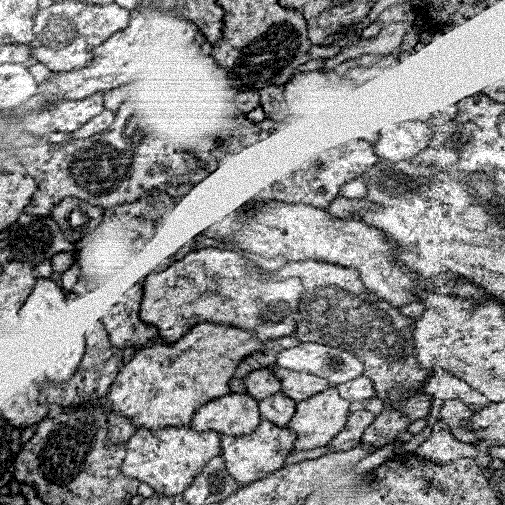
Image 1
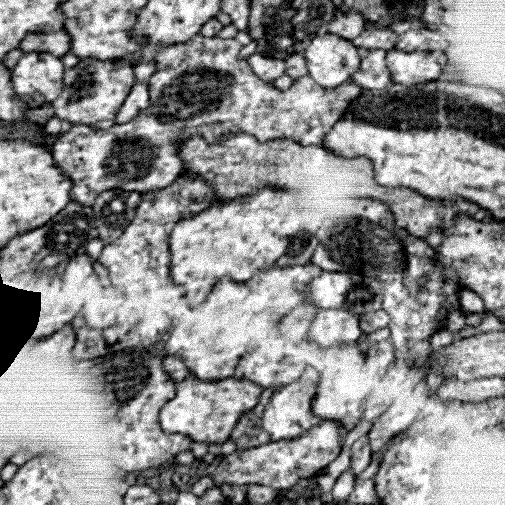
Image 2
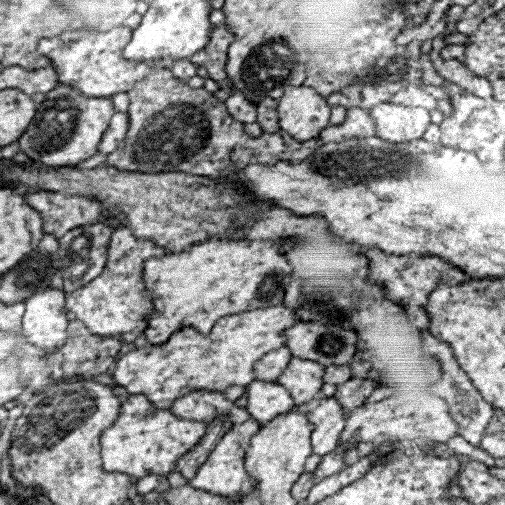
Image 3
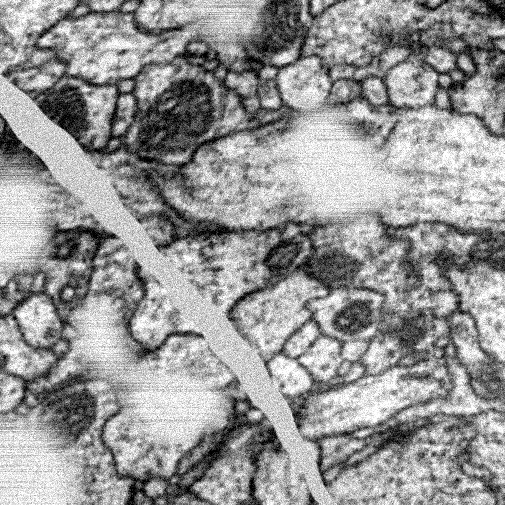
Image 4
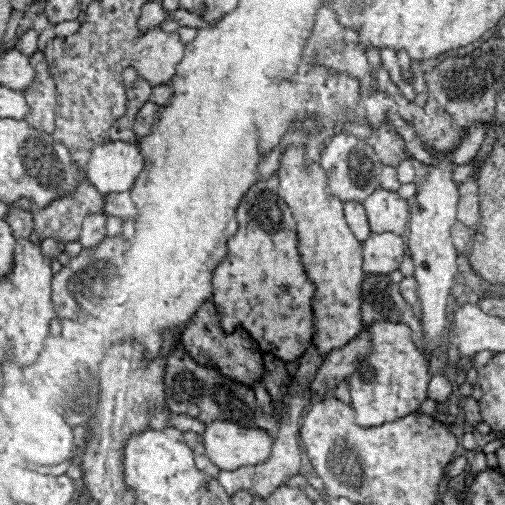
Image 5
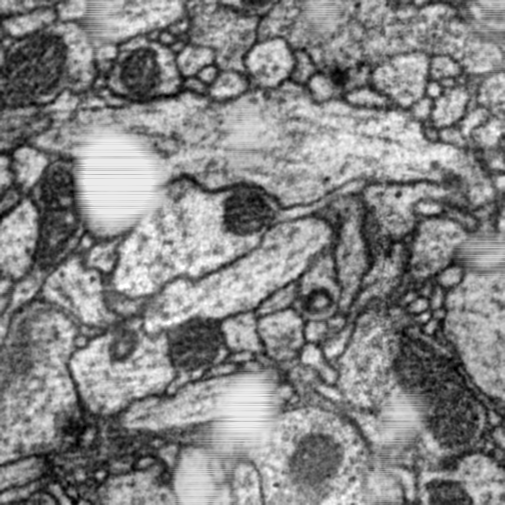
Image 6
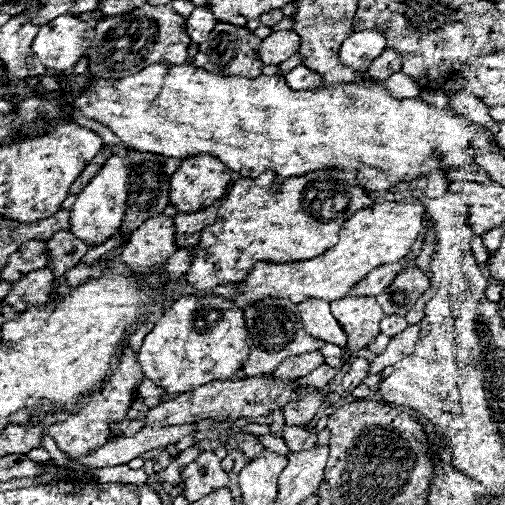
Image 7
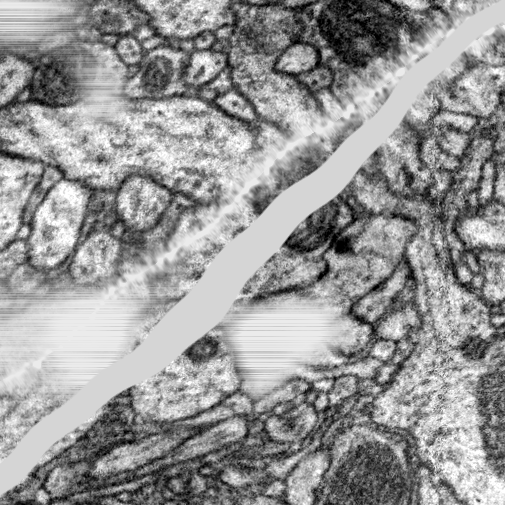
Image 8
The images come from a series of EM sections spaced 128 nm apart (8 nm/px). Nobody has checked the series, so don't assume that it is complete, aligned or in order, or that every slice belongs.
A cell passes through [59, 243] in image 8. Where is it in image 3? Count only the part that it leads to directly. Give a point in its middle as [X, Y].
[45, 324]

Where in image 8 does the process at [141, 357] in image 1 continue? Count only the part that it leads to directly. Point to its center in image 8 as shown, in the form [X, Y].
[362, 257]

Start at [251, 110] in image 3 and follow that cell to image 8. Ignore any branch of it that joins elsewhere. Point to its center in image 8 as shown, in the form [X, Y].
[204, 67]

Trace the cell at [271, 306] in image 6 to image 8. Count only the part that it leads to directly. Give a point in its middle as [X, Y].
[370, 309]

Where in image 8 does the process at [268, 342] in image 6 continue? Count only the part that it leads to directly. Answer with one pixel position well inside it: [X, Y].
[350, 337]

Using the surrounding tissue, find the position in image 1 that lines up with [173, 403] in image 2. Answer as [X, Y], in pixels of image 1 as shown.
[133, 449]

